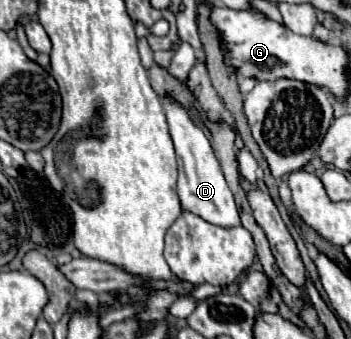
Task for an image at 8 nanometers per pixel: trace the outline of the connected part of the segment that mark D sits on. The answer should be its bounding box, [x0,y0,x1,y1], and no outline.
[161,93,241,229]

